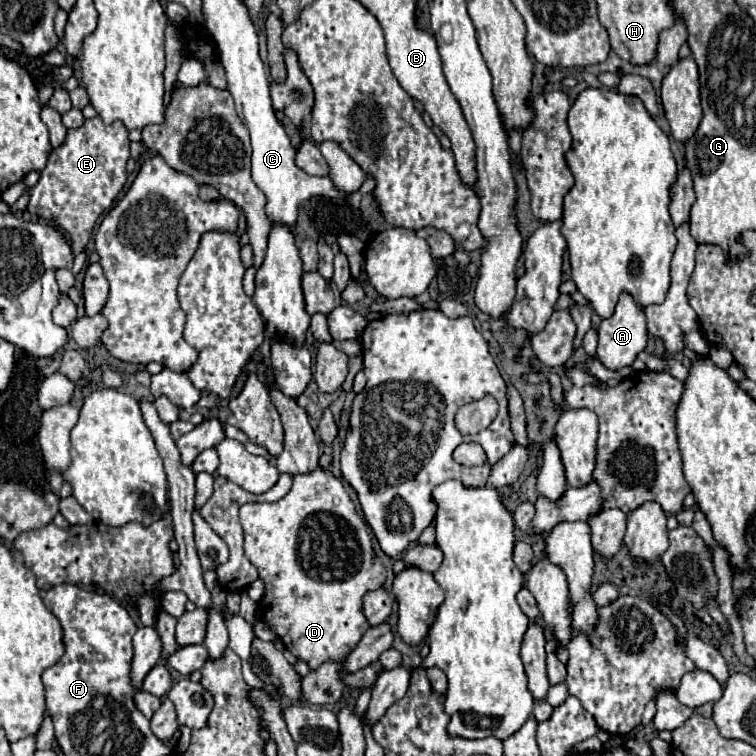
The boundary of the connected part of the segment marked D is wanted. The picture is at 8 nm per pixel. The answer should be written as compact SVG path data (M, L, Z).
M316 468L312 474L304 474L304 476L294 476L294 484L292 490L278 502L272 504L244 504L240 508L240 522L244 528L244 554L248 556L248 560L258 568L260 580L264 582L264 596L258 602L258 620L262 620L268 628L272 628L276 632L276 636L284 642L286 650L290 650L298 660L304 660L310 668L318 668L322 662L326 660L342 660L348 656L348 652L352 652L352 648L356 648L356 644L360 642L360 638L364 636L364 632L368 630L368 620L362 614L362 596L368 590L376 590L384 584L386 578L386 568L380 562L380 558L374 554L372 550L372 540L366 528L366 522L356 514L356 508L350 500L350 496L346 494L342 482L338 478L334 478L328 470L324 468Z

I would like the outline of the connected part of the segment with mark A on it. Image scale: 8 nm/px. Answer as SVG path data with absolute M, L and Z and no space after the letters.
M622 292L620 300L616 304L616 310L610 318L604 318L602 324L598 326L598 358L600 362L610 368L610 370L620 370L636 360L636 354L646 348L646 316L644 308L636 304L636 300L628 294Z

